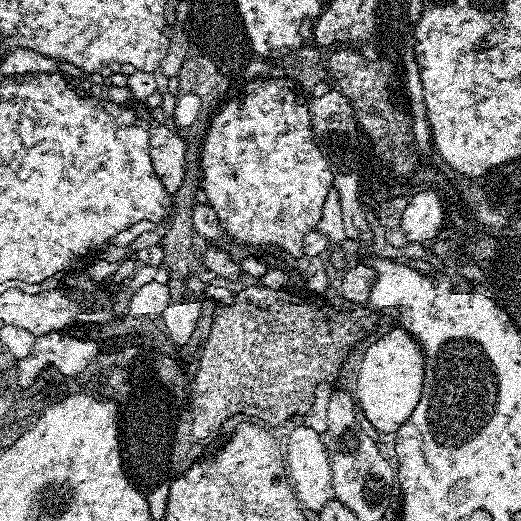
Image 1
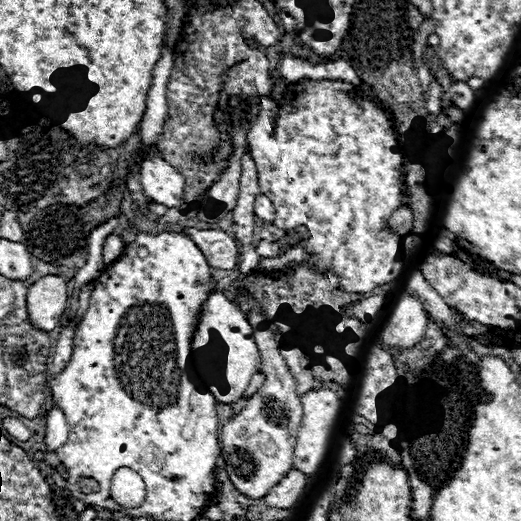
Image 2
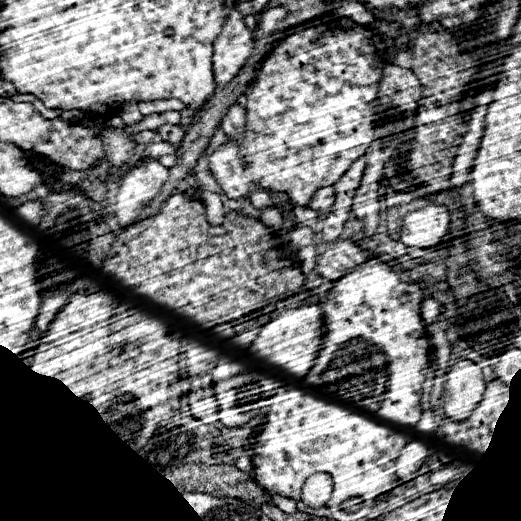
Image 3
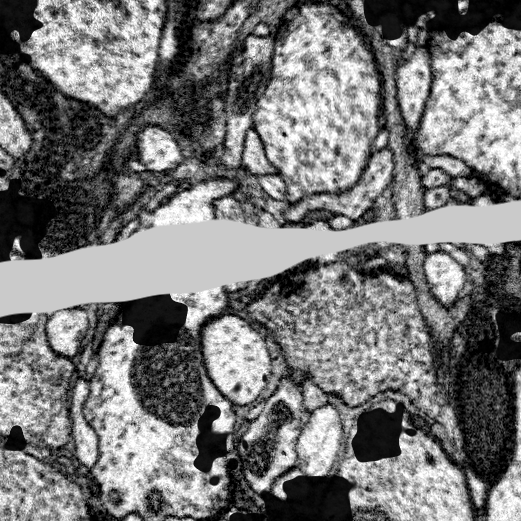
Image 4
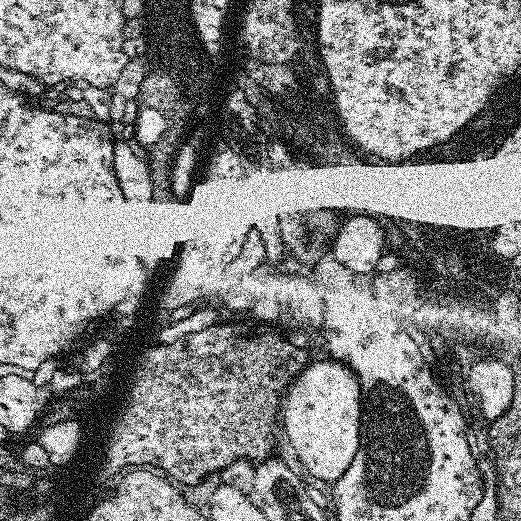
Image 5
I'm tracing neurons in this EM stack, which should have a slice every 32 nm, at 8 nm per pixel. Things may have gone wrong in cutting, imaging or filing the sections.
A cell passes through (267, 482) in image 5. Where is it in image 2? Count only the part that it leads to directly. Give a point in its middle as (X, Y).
(256, 447)

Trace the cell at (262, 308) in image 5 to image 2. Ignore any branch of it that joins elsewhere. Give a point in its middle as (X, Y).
(271, 249)

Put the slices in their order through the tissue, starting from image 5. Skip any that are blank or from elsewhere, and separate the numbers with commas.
5, 4, 1, 3, 2

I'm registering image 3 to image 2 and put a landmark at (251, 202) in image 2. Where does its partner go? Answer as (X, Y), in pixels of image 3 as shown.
(340, 198)

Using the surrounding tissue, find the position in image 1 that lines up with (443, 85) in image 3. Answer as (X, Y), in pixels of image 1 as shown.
(370, 91)

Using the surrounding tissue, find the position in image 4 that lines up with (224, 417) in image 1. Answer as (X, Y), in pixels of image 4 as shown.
(407, 394)

